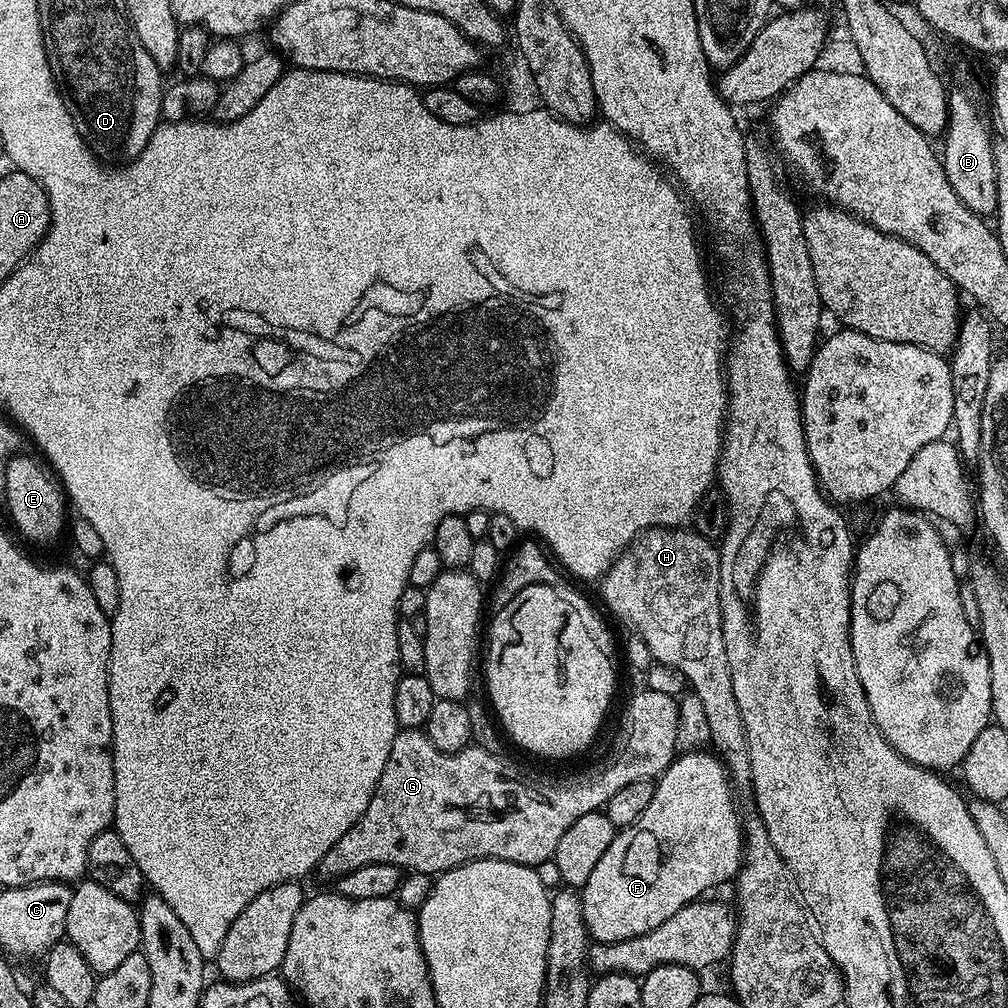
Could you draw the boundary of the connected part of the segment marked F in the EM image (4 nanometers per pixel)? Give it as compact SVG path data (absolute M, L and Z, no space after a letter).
M708 750L677 755L665 772L655 781L654 798L646 806L642 818L631 828L617 831L610 850L602 854L594 874L584 884L584 921L589 937L601 944L622 942L638 934L662 926L666 918L678 914L684 904L693 904L715 884L735 881L744 862L744 830L742 817L734 799L732 781L720 757Z

